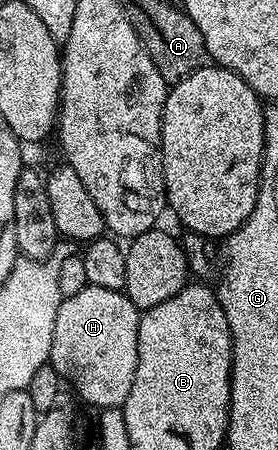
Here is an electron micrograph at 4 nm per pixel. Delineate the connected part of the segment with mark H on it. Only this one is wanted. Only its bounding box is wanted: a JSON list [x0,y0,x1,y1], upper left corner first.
[49,286,141,408]

